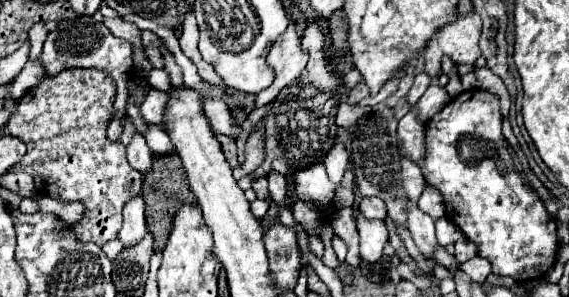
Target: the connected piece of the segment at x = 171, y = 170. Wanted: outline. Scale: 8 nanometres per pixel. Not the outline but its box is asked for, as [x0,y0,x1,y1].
[143,154,195,252]

